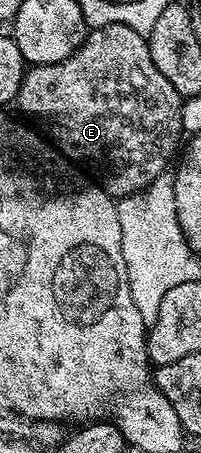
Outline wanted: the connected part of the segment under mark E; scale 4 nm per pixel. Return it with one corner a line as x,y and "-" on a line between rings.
123,24
90,29
73,56
57,64
31,66
21,80
17,99
20,112
36,118
47,129
46,137
63,157
76,164
92,162
103,173
101,185
116,200
144,190
172,165
185,138
181,120
183,104
177,88
173,88
173,84
161,76
157,64
153,64
147,38

